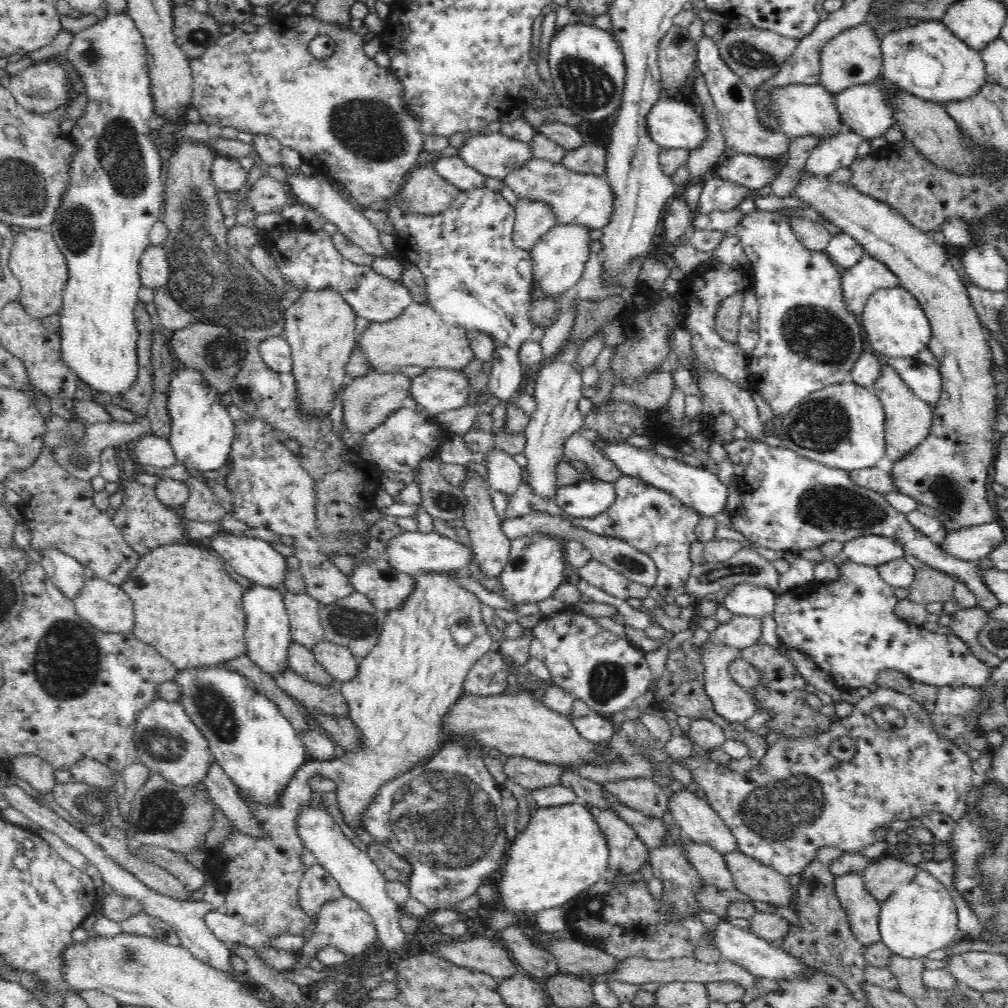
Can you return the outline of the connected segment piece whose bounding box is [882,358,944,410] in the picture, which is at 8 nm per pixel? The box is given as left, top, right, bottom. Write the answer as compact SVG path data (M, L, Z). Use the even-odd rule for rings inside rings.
M882 358L886 364L890 364L900 378L906 382L906 386L914 392L916 398L920 398L930 410L936 410L942 402L942 374L934 366L928 366L924 362L918 362L914 358Z

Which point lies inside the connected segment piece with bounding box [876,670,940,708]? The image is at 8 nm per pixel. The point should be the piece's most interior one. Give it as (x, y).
(926, 695)

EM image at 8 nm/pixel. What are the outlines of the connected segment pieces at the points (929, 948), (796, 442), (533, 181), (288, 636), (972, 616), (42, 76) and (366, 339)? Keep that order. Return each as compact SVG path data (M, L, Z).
M918 870L912 882L900 884L880 904L880 936L894 956L908 960L924 960L930 952L944 950L960 938L960 918L952 894L930 872Z
M854 384L826 386L798 406L790 410L784 418L774 418L770 422L770 434L782 442L782 448L790 448L806 460L814 460L834 470L852 472L862 468L876 468L876 464L886 456L884 440L886 414L882 402L870 388Z
M530 158L526 164L506 174L504 184L516 194L516 198L520 198L520 202L524 200L524 202L538 202L548 206L554 212L558 226L578 224L582 228L602 230L614 212L614 192L606 176L578 174L568 170L562 162L556 164L552 160Z
M244 582L244 594L242 594L242 606L246 612L246 646L248 646L248 656L254 664L258 664L266 674L280 674L284 668L288 668L288 648L292 640L292 630L290 630L290 616L284 604L284 596L280 594L278 588L262 586L262 584L252 584Z
M980 606L976 608L962 608L958 612L954 612L954 622L950 624L950 628L958 634L958 638L962 638L964 642L968 642L972 648L972 654L978 656L990 670L998 668L1004 660L1000 656L994 656L992 652L988 652L984 646L978 644L978 632L982 630L982 626L988 622L986 610L982 610Z
M66 54L56 56L50 64L48 60L30 66L20 72L10 82L10 92L20 106L30 112L50 112L60 106L68 106L74 94L66 80L66 70L62 68L66 62Z
M412 302L402 316L386 322L370 322L356 340L356 348L364 352L372 370L390 366L394 370L406 366L424 366L424 368L448 368L462 370L470 360L474 360L474 350L466 338L464 328L446 324L442 316L430 304Z

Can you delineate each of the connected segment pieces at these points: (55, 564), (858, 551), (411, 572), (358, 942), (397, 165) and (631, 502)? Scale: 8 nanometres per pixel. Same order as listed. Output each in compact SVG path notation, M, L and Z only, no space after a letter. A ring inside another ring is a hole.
M42 548L38 550L38 554L42 556L40 566L46 570L54 586L60 588L64 596L74 600L86 582L84 564L80 564L74 556L60 552L58 548Z
M860 536L844 546L844 558L852 560L854 564L878 568L888 564L890 560L904 558L906 552L898 546L898 542L886 540L882 536Z
M402 532L388 540L384 558L396 572L404 572L408 576L418 576L424 572L466 572L466 566L474 558L474 550L472 548L466 550L464 546L460 546L436 532L432 532L432 534Z
M342 896L336 900L326 900L318 912L318 926L314 928L314 938L310 942L304 942L302 952L300 952L300 960L296 966L308 968L310 962L314 960L316 952L324 946L336 946L336 948L340 948L340 952L344 952L350 958L356 954L358 956L366 954L376 940L378 940L378 932L376 932L374 920L360 908L358 900L352 900L348 896Z
M276 14L270 22L258 26L256 32L242 32L242 38L236 34L220 36L202 58L190 60L194 80L192 104L206 124L216 124L220 128L232 126L254 136L266 134L280 140L282 146L298 150L304 162L320 176L342 182L344 188L352 192L352 198L364 208L374 202L386 202L386 198L398 194L406 180L406 172L418 162L416 158L424 150L422 144L426 136L420 130L420 122L404 104L402 82L394 78L390 70L378 68L374 60L368 60L362 44L364 38L356 34L356 30L324 22L314 14ZM316 36L330 36L336 42L334 52L324 60L316 60L308 52L308 40L314 40Z
M524 476L524 482L520 484L520 488L516 490L516 494L512 496L512 500L508 504L506 518L524 518L526 514L532 514L532 512L548 512L554 516L562 516L572 526L584 528L590 534L626 542L632 548L636 548L638 552L648 554L656 562L656 568L658 568L656 590L660 592L664 606L666 604L676 606L676 598L680 594L684 594L684 582L688 580L690 570L694 566L694 562L690 560L690 550L692 550L692 544L698 542L696 526L700 524L700 514L696 510L684 506L672 494L662 492L654 486L646 486L644 482L640 482L636 478L624 476L616 482L616 502L604 514L600 514L596 518L574 518L556 504L556 498L534 494L528 478Z

